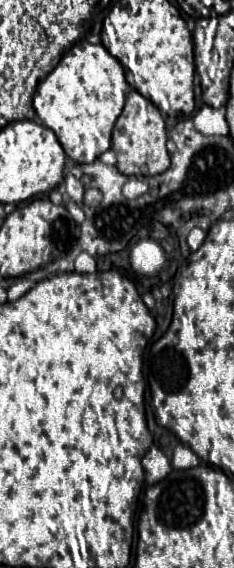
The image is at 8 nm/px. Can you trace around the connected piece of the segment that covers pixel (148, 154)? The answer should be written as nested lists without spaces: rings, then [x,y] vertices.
[[[132,90],[126,96],[124,114],[120,114],[120,118],[116,120],[114,130],[112,130],[112,148],[110,150],[118,158],[116,168],[126,176],[136,176],[136,178],[156,176],[170,166],[170,154],[166,150],[164,118],[160,116],[160,110],[150,100],[140,96],[136,90]]]

